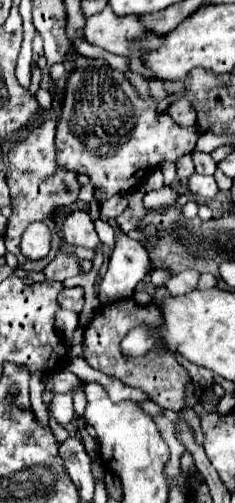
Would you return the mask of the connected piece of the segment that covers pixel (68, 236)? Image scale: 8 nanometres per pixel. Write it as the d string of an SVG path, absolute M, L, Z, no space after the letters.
M71 211L63 217L63 239L69 245L95 249L95 245L99 243L99 237L87 211Z

